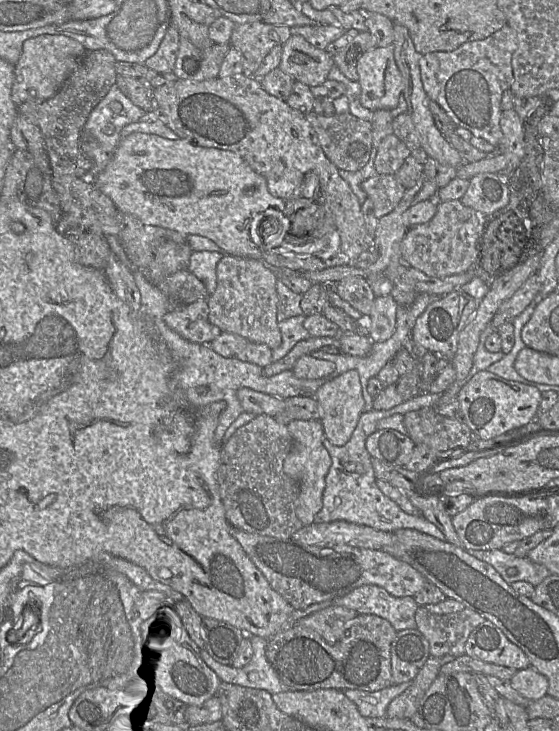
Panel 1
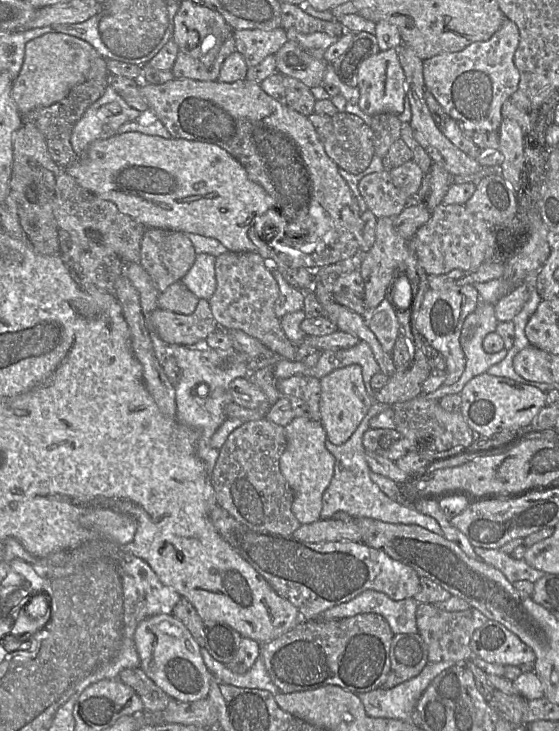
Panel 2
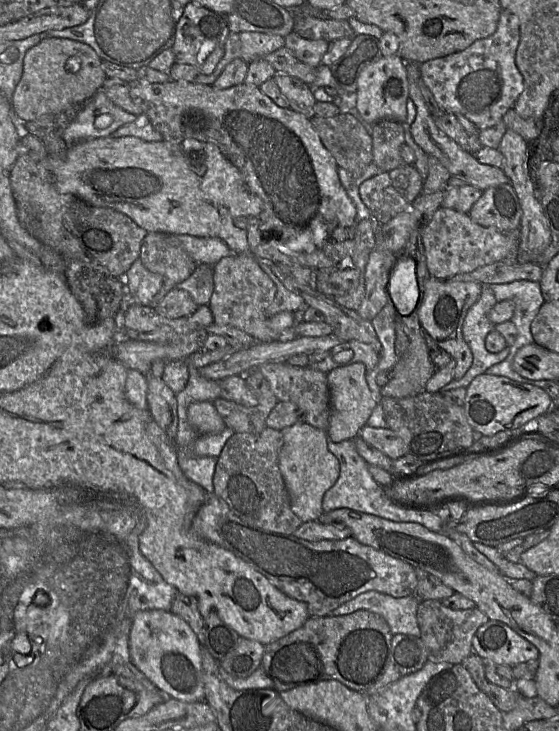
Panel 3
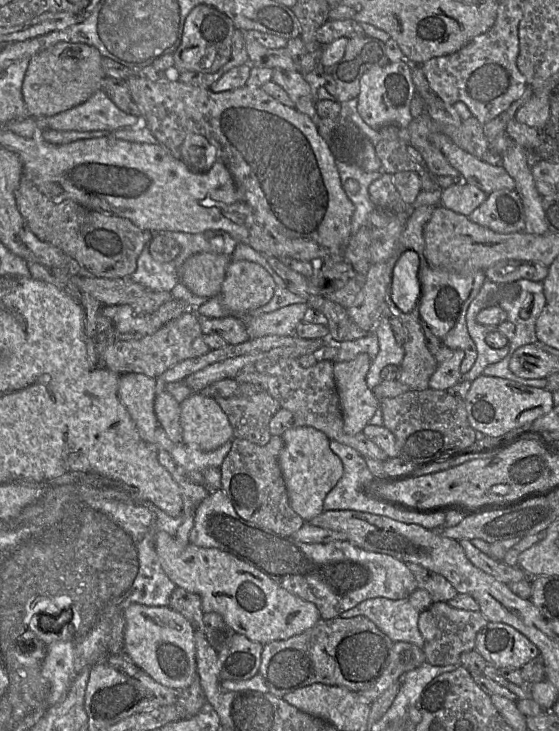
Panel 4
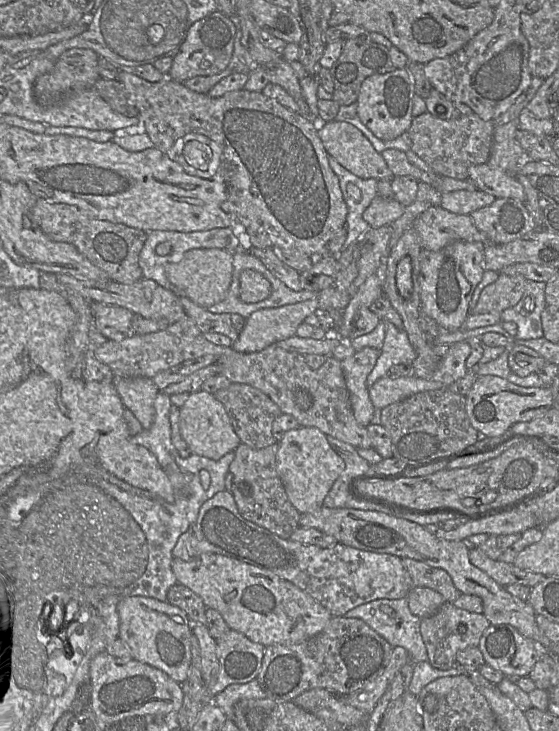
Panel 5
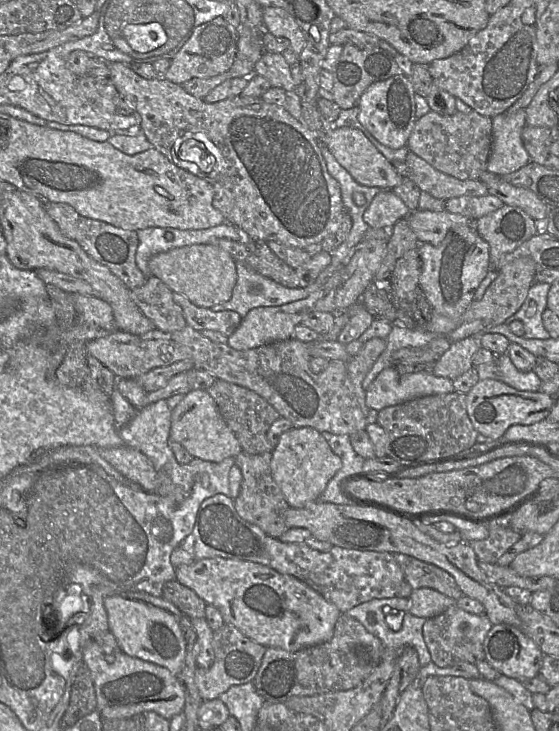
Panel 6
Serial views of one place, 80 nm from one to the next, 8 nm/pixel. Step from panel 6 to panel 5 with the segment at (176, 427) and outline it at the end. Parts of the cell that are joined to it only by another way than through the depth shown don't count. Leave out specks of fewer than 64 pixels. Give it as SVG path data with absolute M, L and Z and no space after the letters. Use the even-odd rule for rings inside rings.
M199 390L190 393L185 403L179 408L180 433L191 454L218 460L229 452L234 452L241 444L223 404L213 394Z

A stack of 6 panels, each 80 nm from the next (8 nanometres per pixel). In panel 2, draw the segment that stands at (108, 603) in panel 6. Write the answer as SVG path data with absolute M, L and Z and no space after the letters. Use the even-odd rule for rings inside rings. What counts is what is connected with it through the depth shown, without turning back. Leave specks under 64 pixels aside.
M158 614L141 621L134 632L141 668L170 697L193 702L208 697L213 674L204 663L200 646L172 614Z

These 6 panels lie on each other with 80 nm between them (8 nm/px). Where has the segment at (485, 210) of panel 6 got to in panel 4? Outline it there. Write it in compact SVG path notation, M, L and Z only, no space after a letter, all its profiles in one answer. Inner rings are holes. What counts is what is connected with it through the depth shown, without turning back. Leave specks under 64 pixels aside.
M461 182L442 189L439 205L468 216L486 200L487 195L478 187Z

